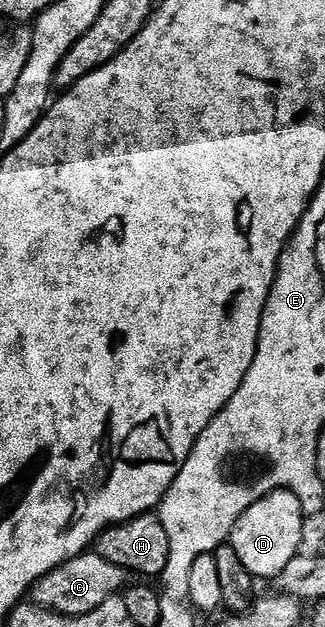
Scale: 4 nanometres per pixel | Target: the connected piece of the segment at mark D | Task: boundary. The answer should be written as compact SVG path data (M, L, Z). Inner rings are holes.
M275 490L261 500L257 500L257 504L249 507L235 521L235 527L231 530L229 547L255 580L260 580L260 578L278 579L285 564L289 564L289 560L293 560L300 553L299 545L303 542L303 518L305 519L305 511L303 505L299 503L298 496L288 490Z

